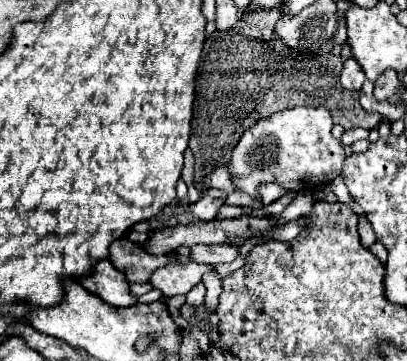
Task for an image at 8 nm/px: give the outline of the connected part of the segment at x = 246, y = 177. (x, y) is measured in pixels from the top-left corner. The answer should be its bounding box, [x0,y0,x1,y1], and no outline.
[228,106,346,198]

